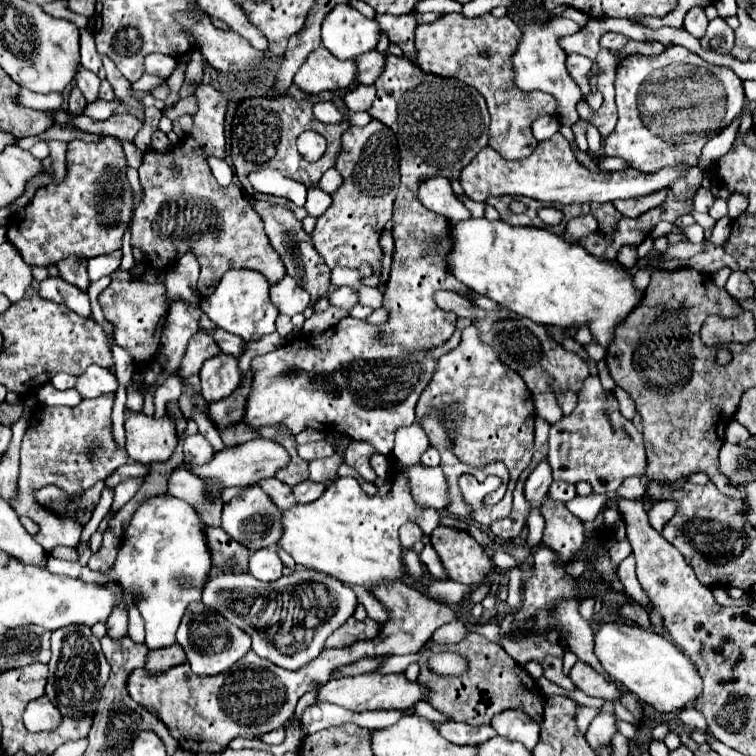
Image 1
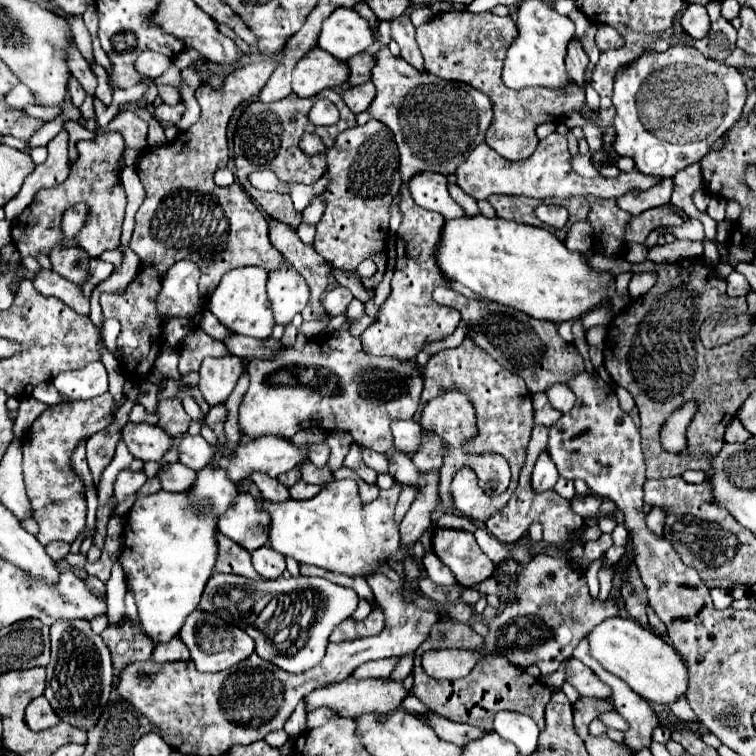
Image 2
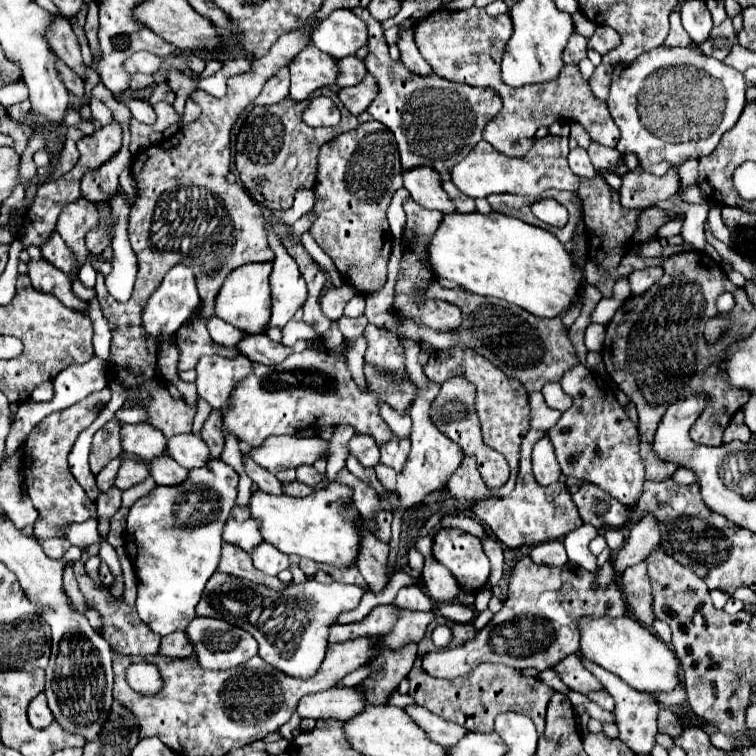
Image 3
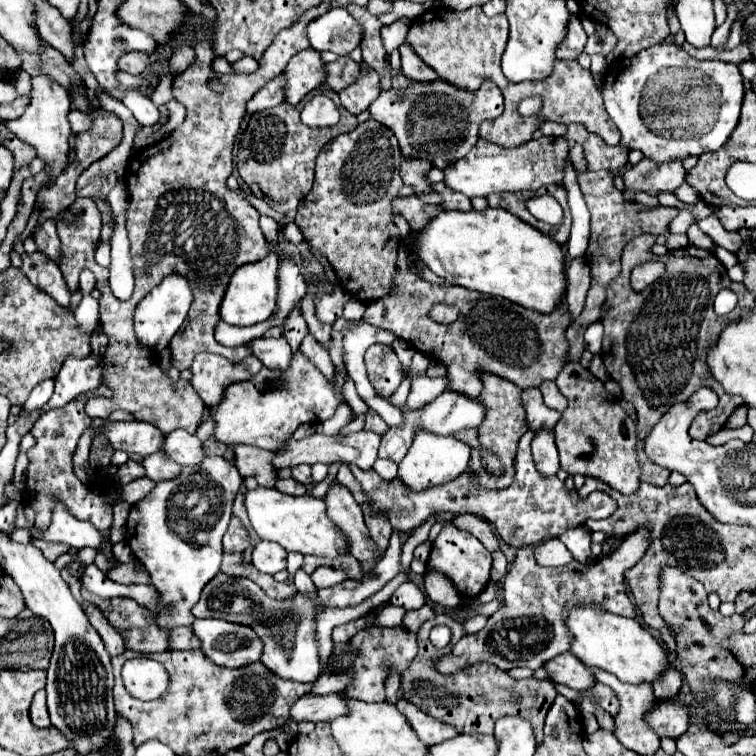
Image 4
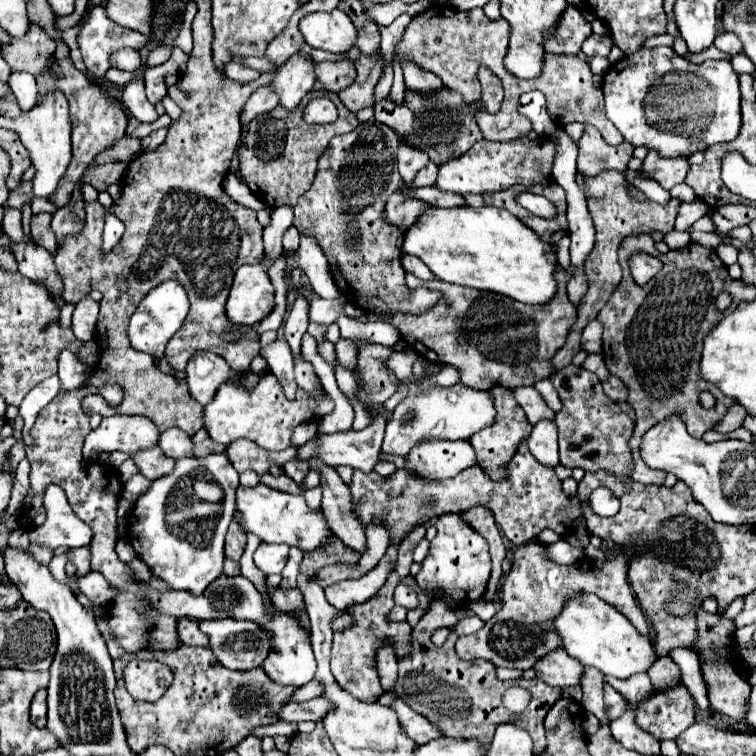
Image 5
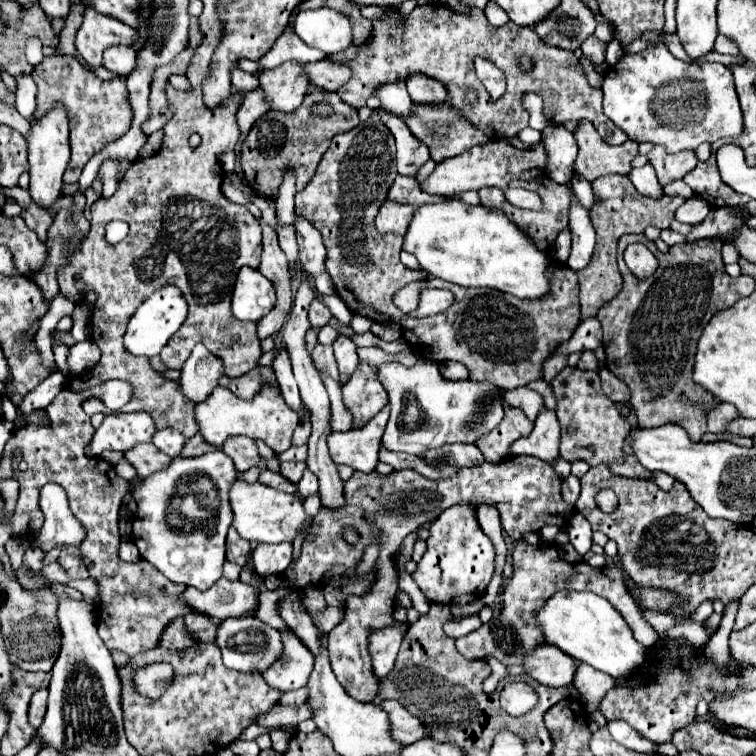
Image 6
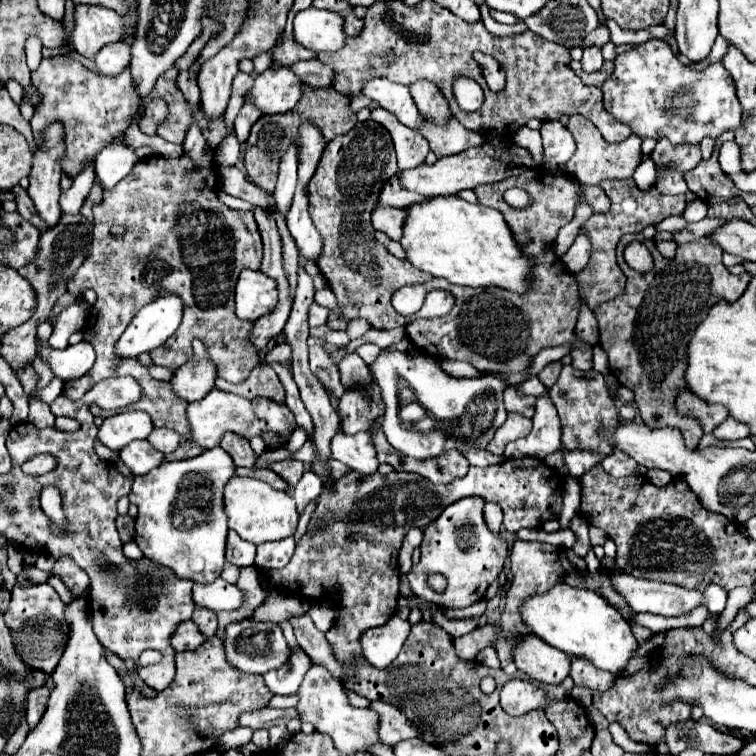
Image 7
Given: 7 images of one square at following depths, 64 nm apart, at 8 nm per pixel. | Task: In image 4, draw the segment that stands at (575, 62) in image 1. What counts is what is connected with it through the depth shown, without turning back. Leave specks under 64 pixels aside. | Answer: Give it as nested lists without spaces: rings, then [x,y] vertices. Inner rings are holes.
[[[570,14],[568,20],[568,28],[566,28],[566,36],[564,40],[558,44],[556,48],[556,56],[558,58],[566,58],[566,60],[574,60],[580,56],[580,52],[584,50],[586,44],[586,32],[578,20],[576,14]]]

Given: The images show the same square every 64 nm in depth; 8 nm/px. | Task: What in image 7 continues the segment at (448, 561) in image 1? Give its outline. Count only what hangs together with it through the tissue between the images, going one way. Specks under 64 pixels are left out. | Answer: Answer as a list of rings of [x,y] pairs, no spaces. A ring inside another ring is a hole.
[[[468,496],[444,508],[444,512],[424,528],[424,538],[420,544],[420,562],[408,572],[410,588],[416,596],[434,602],[440,608],[466,608],[482,600],[488,586],[498,578],[508,558],[508,544],[502,536],[488,530],[484,522],[484,504],[480,496]],[[430,572],[440,572],[446,576],[448,586],[442,594],[436,594],[426,586],[426,576]]]

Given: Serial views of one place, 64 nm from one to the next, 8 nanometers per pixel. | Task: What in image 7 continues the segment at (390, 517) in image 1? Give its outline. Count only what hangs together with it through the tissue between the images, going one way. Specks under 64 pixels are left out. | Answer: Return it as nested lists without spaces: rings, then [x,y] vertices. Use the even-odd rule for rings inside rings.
[[[232,476],[232,480],[228,480],[228,486],[224,486],[224,512],[228,516],[228,528],[236,530],[252,544],[282,540],[290,536],[298,524],[298,512],[292,496],[288,492],[274,490],[270,484],[256,478]]]

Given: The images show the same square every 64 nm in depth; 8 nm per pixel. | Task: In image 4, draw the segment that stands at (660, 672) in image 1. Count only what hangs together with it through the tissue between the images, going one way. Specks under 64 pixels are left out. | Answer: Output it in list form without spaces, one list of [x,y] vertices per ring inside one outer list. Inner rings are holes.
[[[576,604],[566,618],[566,626],[572,634],[570,652],[578,656],[578,660],[582,660],[586,666],[606,670],[628,684],[638,684],[642,680],[654,682],[660,676],[664,664],[668,662],[666,650],[646,628],[642,628],[638,620],[616,616],[600,608],[600,604]]]

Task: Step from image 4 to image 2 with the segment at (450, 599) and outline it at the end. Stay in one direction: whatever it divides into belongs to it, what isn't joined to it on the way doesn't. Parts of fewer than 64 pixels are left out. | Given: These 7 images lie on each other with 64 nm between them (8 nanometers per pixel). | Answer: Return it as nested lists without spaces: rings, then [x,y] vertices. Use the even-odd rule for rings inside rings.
[[[432,550],[424,554],[422,566],[424,566],[426,576],[428,576],[436,586],[444,586],[444,588],[450,590],[450,588],[456,584],[452,572],[448,572],[448,568],[444,568],[444,564],[440,564],[438,556],[436,556]]]

